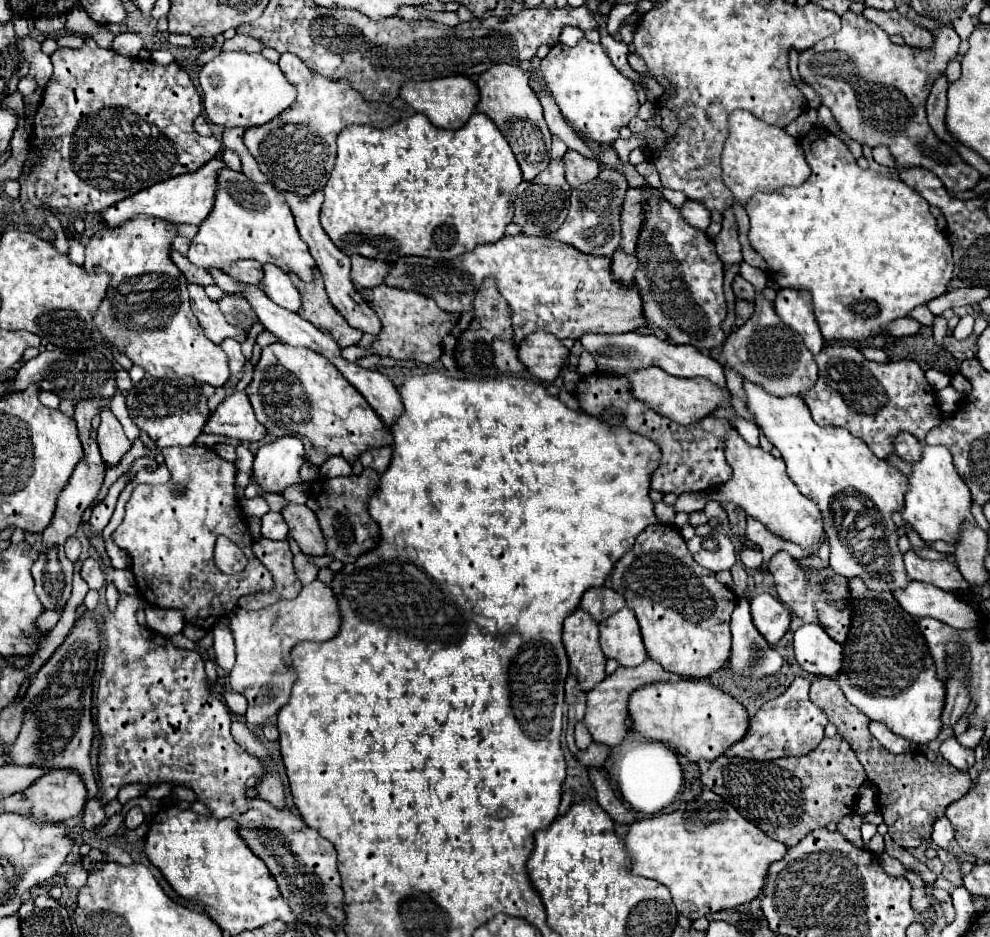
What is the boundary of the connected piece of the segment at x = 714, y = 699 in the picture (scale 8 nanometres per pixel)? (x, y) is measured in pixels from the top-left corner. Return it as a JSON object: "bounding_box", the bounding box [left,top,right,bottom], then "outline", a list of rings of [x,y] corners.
{"bounding_box":[629,680,749,762],"outline":[[[677,680],[677,682],[643,684],[637,690],[633,690],[629,696],[629,716],[633,720],[633,728],[639,734],[643,734],[643,738],[663,742],[675,752],[687,756],[691,762],[697,762],[699,758],[713,760],[721,756],[735,740],[743,738],[749,724],[745,708],[721,688],[711,686],[707,680]]]}

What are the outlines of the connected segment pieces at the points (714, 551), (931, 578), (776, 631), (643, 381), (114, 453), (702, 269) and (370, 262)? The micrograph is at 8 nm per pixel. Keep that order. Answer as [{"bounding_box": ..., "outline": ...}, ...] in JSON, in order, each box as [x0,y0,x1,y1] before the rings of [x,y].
[{"bounding_box":[687,530,735,572],"outline":[[[713,530],[709,536],[693,536],[687,540],[687,548],[695,562],[707,570],[721,572],[735,564],[735,548],[727,534]]]},{"bounding_box":[903,550,969,592],"outline":[[[909,550],[903,556],[903,562],[905,562],[907,576],[911,580],[929,582],[929,584],[933,584],[941,590],[947,590],[947,592],[961,592],[961,590],[967,592],[969,590],[969,584],[961,578],[957,566],[947,562],[947,560],[929,562],[929,560],[923,560],[923,558],[915,556],[915,552]]]},{"bounding_box":[751,594,789,644],"outline":[[[757,594],[751,600],[751,616],[757,630],[769,644],[777,644],[789,628],[789,610],[771,594]]]},{"bounding_box":[625,366,725,424],"outline":[[[657,366],[631,370],[625,374],[625,378],[629,380],[629,392],[637,400],[641,400],[651,410],[657,410],[657,414],[667,416],[669,420],[677,424],[691,424],[691,422],[705,418],[709,412],[713,412],[721,404],[721,398],[725,398],[725,390],[717,390],[717,386],[705,382],[703,378],[687,380],[687,378],[669,376]]]},{"bounding_box":[97,410,131,466],"outline":[[[101,410],[101,426],[97,430],[97,442],[101,456],[109,466],[119,464],[121,456],[131,448],[127,436],[123,434],[121,422],[111,414],[111,410]]]},{"bounding_box":[635,184,727,352],"outline":[[[649,184],[639,186],[643,192],[643,226],[639,230],[639,242],[635,256],[639,266],[635,270],[635,286],[643,300],[643,316],[649,326],[661,328],[673,344],[689,344],[701,352],[709,352],[727,340],[723,320],[727,316],[727,302],[723,294],[723,262],[715,254],[713,240],[699,228],[685,222],[681,210],[665,200],[661,194],[653,194],[655,188]]]},{"bounding_box":[351,254,389,289],"outline":[[[359,254],[351,256],[351,280],[355,286],[363,289],[375,288],[381,284],[385,274],[389,272],[387,264],[383,260],[365,258]]]}]

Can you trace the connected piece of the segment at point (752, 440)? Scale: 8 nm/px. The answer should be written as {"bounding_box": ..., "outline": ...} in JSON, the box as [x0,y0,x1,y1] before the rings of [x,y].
{"bounding_box":[729,414,759,446],"outline":[[[733,414],[733,416],[729,418],[729,422],[731,422],[731,426],[741,434],[741,438],[743,438],[747,444],[759,446],[759,428],[757,428],[753,422],[741,418],[739,414]]]}

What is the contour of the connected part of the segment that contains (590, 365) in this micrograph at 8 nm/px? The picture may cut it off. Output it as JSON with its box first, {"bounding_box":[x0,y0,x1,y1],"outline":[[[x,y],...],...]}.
{"bounding_box":[577,352,597,376],"outline":[[[583,352],[583,354],[579,356],[579,366],[577,366],[577,372],[579,372],[581,376],[589,376],[589,374],[593,374],[595,370],[597,370],[597,366],[595,366],[593,356],[591,356],[589,352]]]}

